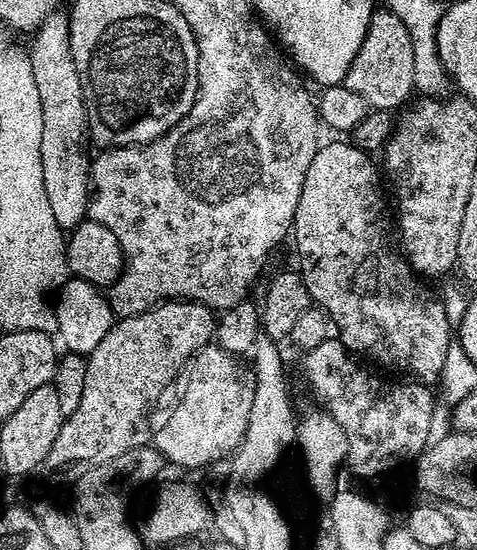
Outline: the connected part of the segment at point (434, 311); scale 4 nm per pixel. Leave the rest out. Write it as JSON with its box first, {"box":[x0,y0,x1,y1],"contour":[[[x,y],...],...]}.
{"box":[292,141,452,385],"contour":[[[346,141],[346,143],[330,143],[327,145],[327,147],[326,144],[319,146],[316,157],[312,157],[312,165],[308,165],[308,173],[304,177],[304,189],[300,193],[300,201],[296,205],[296,213],[294,214],[294,225],[292,231],[292,240],[294,239],[295,245],[298,246],[298,259],[300,262],[302,262],[302,267],[300,266],[300,274],[302,280],[304,280],[304,282],[306,283],[306,288],[310,293],[311,300],[313,300],[313,302],[317,304],[317,306],[319,303],[319,305],[322,306],[328,314],[330,314],[331,321],[334,322],[336,326],[338,326],[339,332],[337,331],[337,334],[340,336],[343,345],[346,346],[347,351],[351,353],[357,353],[359,356],[367,355],[368,358],[375,359],[376,362],[383,363],[383,365],[386,367],[399,367],[399,369],[402,371],[411,371],[411,373],[414,374],[411,376],[413,376],[415,380],[421,381],[427,385],[434,385],[439,382],[439,379],[441,377],[441,369],[444,368],[444,357],[445,354],[448,353],[448,345],[452,340],[452,324],[450,323],[448,317],[445,316],[445,305],[443,303],[443,300],[439,298],[437,294],[436,296],[434,296],[428,288],[422,287],[423,280],[419,278],[419,276],[415,271],[413,271],[413,269],[410,268],[410,264],[406,261],[406,256],[403,255],[401,250],[399,250],[399,248],[396,246],[396,239],[392,234],[392,219],[391,216],[390,219],[388,216],[386,216],[386,199],[384,196],[382,196],[381,185],[378,184],[378,175],[380,179],[380,171],[379,168],[378,171],[376,168],[374,168],[374,163],[370,159],[373,158],[371,158],[371,156],[367,154],[367,152],[363,151],[361,147],[355,147],[353,142],[350,141]]]}

